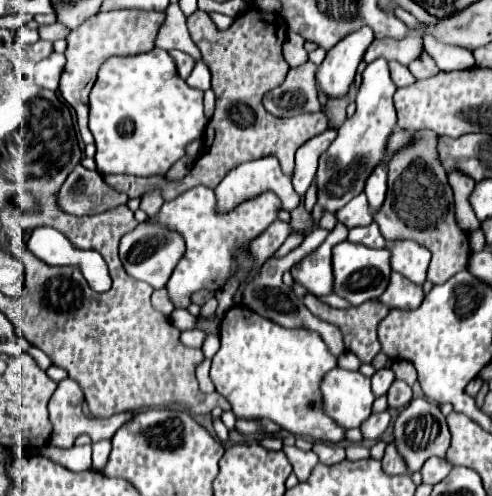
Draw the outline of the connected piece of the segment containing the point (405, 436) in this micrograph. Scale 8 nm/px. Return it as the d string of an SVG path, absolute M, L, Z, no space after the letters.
M412 399L394 419L394 445L404 459L404 465L408 473L420 471L420 467L430 459L430 457L444 457L450 445L450 431L446 425L444 415L440 413L440 405L432 403L428 399Z

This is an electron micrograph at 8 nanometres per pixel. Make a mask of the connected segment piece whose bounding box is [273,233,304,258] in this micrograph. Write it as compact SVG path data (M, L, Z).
M295 233L290 235L282 246L273 255L274 257L283 257L288 254L291 250L299 246L304 240L304 236L301 233Z

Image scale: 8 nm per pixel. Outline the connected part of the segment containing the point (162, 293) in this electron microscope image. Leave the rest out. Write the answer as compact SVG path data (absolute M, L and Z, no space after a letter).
M164 287L164 289L154 291L154 309L156 309L156 311L160 311L160 313L164 313L166 317L172 313L174 305L172 305L172 301L170 301L170 295L168 295L166 287Z

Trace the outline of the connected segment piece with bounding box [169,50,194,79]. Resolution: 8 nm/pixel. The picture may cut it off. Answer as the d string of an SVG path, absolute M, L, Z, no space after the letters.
M179 50L169 51L169 54L172 56L176 63L177 71L180 73L182 79L186 79L190 75L190 71L194 69L194 59L190 55Z

